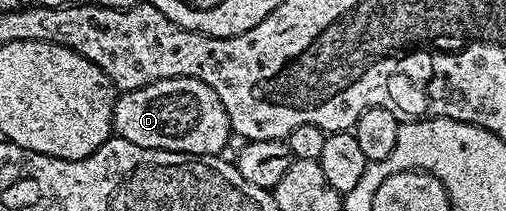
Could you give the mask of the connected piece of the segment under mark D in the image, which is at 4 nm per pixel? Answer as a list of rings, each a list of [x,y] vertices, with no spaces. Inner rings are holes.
[[[188,77],[156,81],[147,87],[135,91],[121,92],[114,100],[113,134],[124,141],[132,141],[132,145],[140,145],[148,149],[161,151],[179,151],[185,155],[217,155],[221,156],[226,142],[232,139],[228,113],[216,97],[216,93],[204,81],[196,81]]]

